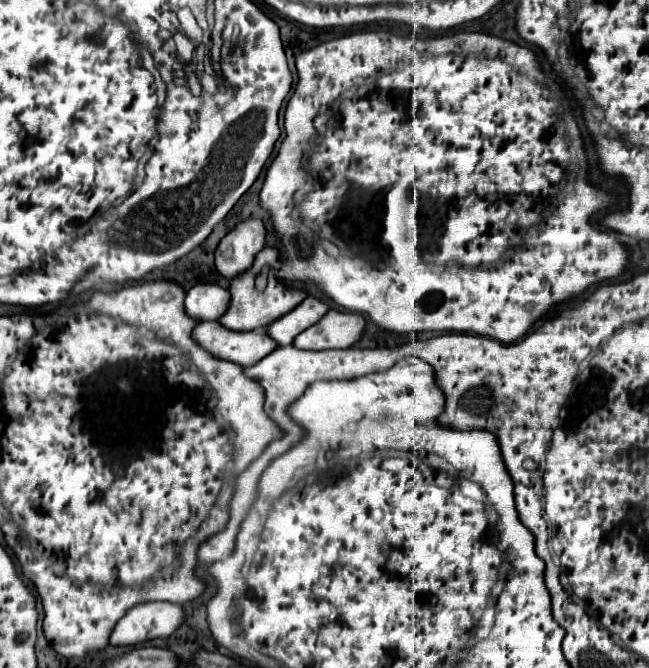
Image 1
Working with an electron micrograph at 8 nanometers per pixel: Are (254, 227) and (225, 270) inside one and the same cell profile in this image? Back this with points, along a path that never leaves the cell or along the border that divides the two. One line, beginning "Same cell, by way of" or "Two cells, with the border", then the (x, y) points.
Same cell, by way of (245, 228), (231, 268)

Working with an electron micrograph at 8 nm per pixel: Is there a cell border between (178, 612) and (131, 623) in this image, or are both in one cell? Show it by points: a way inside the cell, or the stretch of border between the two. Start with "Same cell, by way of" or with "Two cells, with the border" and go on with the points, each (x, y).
Same cell, by way of (157, 614)

